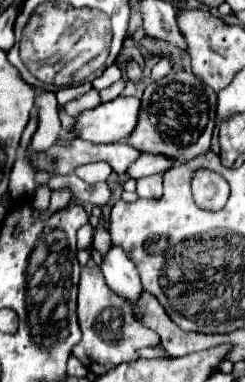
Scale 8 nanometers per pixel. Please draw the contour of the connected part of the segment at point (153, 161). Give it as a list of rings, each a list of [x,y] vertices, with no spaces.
[[[140,154],[140,158],[128,166],[126,174],[130,178],[138,180],[138,178],[150,176],[150,174],[164,174],[170,166],[172,166],[172,162],[168,162],[168,158],[160,158],[160,156],[152,156],[152,154]]]

